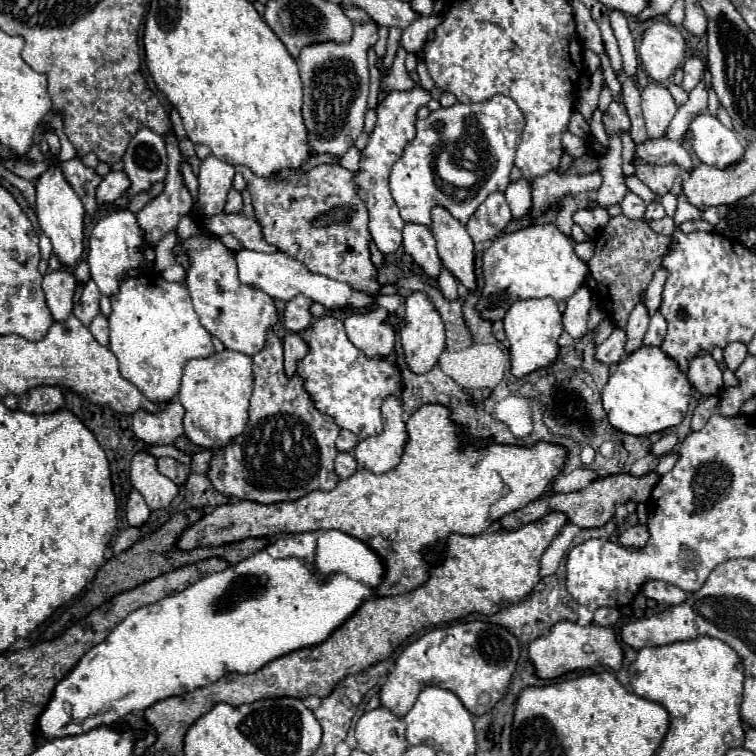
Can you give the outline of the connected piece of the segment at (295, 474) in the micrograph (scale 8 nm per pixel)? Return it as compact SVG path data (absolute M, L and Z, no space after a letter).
M268 330L264 348L252 356L254 385L250 398L250 422L244 434L238 436L226 450L220 450L216 454L216 460L212 458L210 462L208 478L212 478L216 490L220 490L226 496L250 498L260 504L274 504L282 500L302 498L314 490L332 490L338 484L338 476L334 472L334 458L338 452L334 442L338 438L340 428L332 422L332 418L320 414L312 406L312 400L308 398L308 392L304 390L304 382L300 382L300 376L286 378L282 362L282 340L278 340L278 336L272 330Z

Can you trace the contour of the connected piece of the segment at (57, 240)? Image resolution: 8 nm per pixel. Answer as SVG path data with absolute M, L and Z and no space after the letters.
M58 164L50 170L46 170L36 180L36 216L42 232L50 238L54 246L54 254L66 268L74 268L84 254L84 206L76 192L64 182L64 176L60 174Z

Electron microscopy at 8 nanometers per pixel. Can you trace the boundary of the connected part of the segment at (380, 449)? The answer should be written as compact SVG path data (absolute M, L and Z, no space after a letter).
M396 396L384 400L382 418L384 432L380 436L370 436L358 442L354 448L356 462L374 474L386 474L388 470L396 468L408 442L406 424L402 420L402 404Z

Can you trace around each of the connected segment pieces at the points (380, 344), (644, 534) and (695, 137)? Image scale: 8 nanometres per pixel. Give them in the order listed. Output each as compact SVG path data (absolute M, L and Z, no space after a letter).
M382 306L348 314L344 318L344 326L350 342L364 350L368 358L388 356L394 348L396 330L388 324L388 310Z
M638 524L620 534L620 544L628 548L642 548L648 542L648 528Z
M708 112L698 114L690 122L688 132L692 136L690 142L694 154L708 166L730 166L744 154L744 146L736 132L726 128L716 116Z

